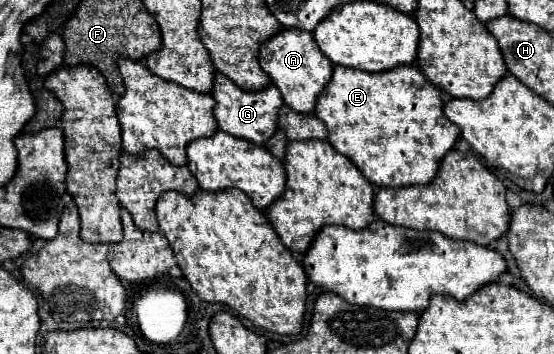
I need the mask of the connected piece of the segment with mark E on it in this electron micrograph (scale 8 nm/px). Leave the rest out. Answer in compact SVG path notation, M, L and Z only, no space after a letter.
M335 65L329 83L317 97L315 117L319 117L329 129L327 141L379 187L405 187L431 181L437 173L439 161L459 139L459 129L443 115L441 91L423 79L423 73L415 65L399 65L381 73Z

